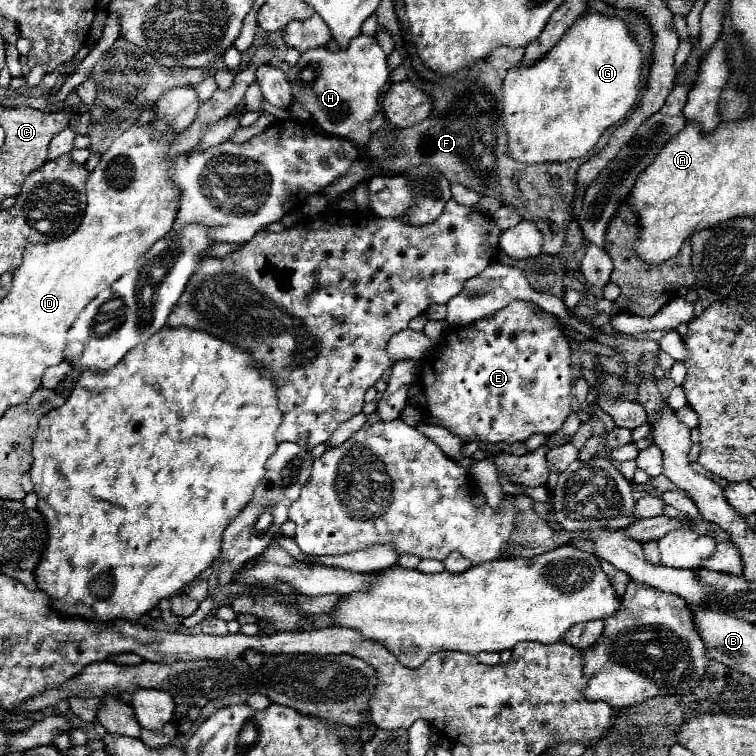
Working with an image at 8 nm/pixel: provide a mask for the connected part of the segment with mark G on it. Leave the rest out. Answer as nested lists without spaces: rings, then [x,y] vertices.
[[[599,12],[581,14],[571,30],[531,66],[517,64],[507,70],[503,80],[503,112],[509,136],[509,154],[519,162],[565,162],[583,158],[599,140],[599,136],[623,120],[635,106],[643,88],[641,70],[645,54],[633,36],[629,24],[619,16],[605,16]]]

